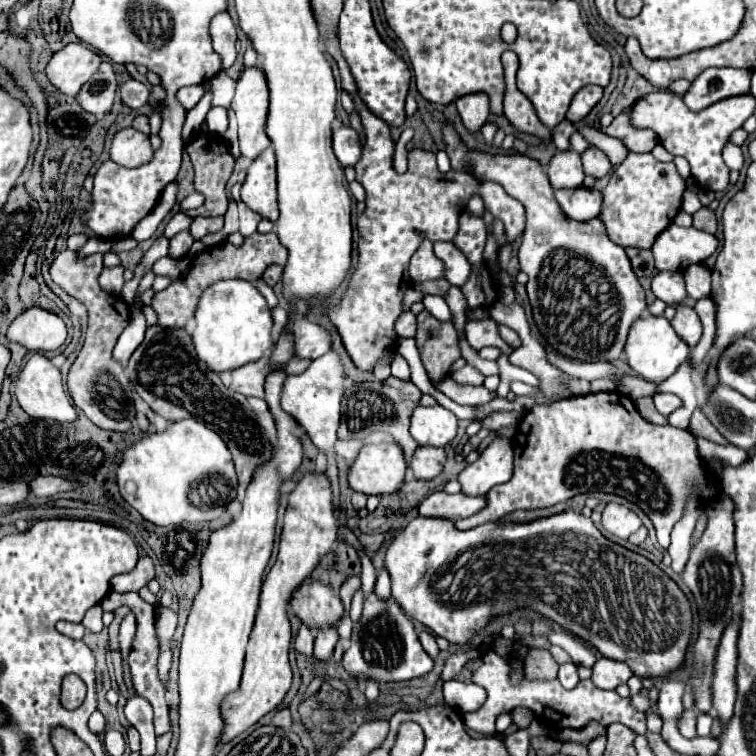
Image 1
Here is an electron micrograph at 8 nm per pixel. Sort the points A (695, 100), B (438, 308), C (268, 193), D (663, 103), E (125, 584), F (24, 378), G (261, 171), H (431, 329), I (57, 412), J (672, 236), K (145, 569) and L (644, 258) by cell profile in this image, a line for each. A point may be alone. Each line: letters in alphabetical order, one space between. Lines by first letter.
A
B
C G
D
E K
F I
H
J
L

